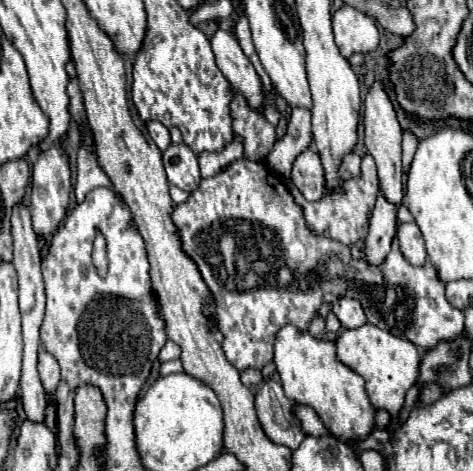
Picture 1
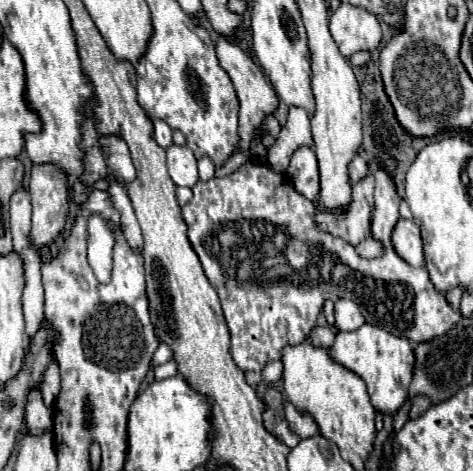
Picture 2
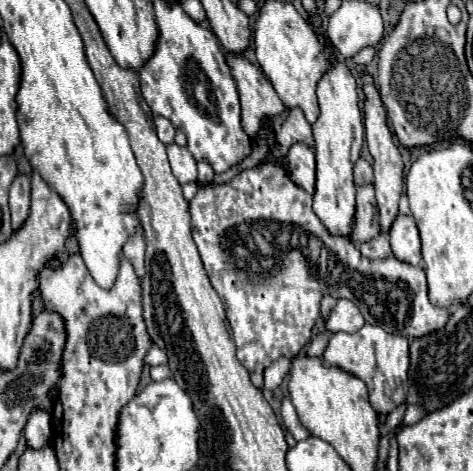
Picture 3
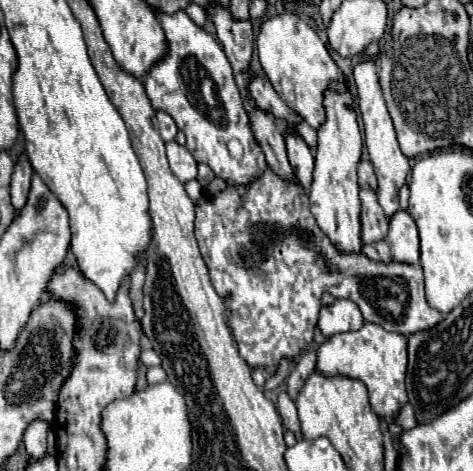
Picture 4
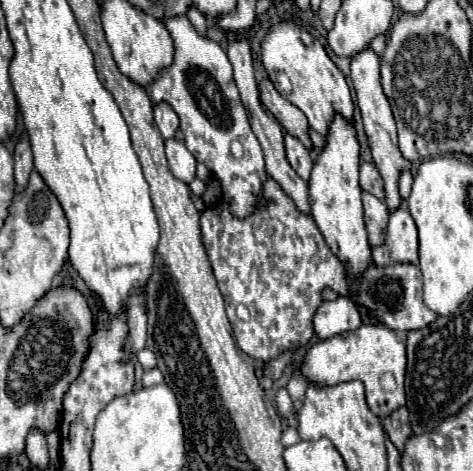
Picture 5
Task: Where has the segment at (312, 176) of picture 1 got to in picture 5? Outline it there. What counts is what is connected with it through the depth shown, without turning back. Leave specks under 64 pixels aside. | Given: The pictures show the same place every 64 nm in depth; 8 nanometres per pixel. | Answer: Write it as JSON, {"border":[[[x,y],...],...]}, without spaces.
{"border":[[[290,134],[284,136],[284,142],[286,142],[286,156],[288,156],[290,166],[296,170],[296,174],[304,182],[308,182],[310,172],[312,172],[312,156],[310,156],[308,148],[298,138],[294,138]]]}

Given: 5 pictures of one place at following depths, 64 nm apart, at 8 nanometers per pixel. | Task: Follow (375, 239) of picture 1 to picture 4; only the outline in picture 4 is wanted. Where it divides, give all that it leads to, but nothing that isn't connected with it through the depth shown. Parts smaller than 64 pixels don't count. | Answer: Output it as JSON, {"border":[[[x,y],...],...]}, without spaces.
{"border":[[[364,60],[354,68],[354,80],[358,86],[358,100],[360,100],[360,112],[362,112],[362,122],[364,122],[364,138],[366,138],[366,146],[376,170],[376,178],[378,178],[378,202],[386,214],[386,218],[392,218],[398,212],[398,190],[404,186],[408,172],[410,172],[410,164],[408,158],[402,154],[396,134],[394,134],[394,126],[390,120],[390,114],[386,110],[384,98],[382,98],[382,90],[378,84],[378,70],[374,60]]]}

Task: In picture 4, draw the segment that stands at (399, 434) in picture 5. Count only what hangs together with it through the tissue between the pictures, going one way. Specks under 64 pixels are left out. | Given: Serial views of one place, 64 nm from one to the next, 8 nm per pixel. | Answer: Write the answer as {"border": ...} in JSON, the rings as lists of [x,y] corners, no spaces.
{"border":[[[406,404],[404,408],[400,408],[398,424],[400,424],[404,430],[408,430],[408,428],[414,428],[414,426],[416,426],[416,414],[414,414],[412,404]]]}

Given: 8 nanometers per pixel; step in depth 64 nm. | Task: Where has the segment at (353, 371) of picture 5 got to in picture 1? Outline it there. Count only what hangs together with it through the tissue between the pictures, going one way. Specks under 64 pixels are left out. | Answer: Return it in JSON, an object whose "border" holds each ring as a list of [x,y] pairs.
{"border":[[[364,324],[360,328],[344,330],[336,340],[336,356],[356,374],[366,380],[366,392],[374,408],[388,410],[394,418],[400,414],[404,406],[404,396],[408,388],[418,380],[420,374],[420,352],[418,348],[398,336],[392,336],[386,330],[380,330],[372,324]]]}

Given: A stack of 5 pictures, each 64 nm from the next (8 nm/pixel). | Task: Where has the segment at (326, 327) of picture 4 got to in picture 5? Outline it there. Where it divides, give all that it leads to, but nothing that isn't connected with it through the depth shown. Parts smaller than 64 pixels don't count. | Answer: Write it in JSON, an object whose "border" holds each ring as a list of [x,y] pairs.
{"border":[[[338,296],[332,302],[322,302],[314,316],[314,332],[318,338],[332,338],[340,332],[348,330],[358,330],[362,326],[362,316],[358,312],[358,306],[344,298]]]}

